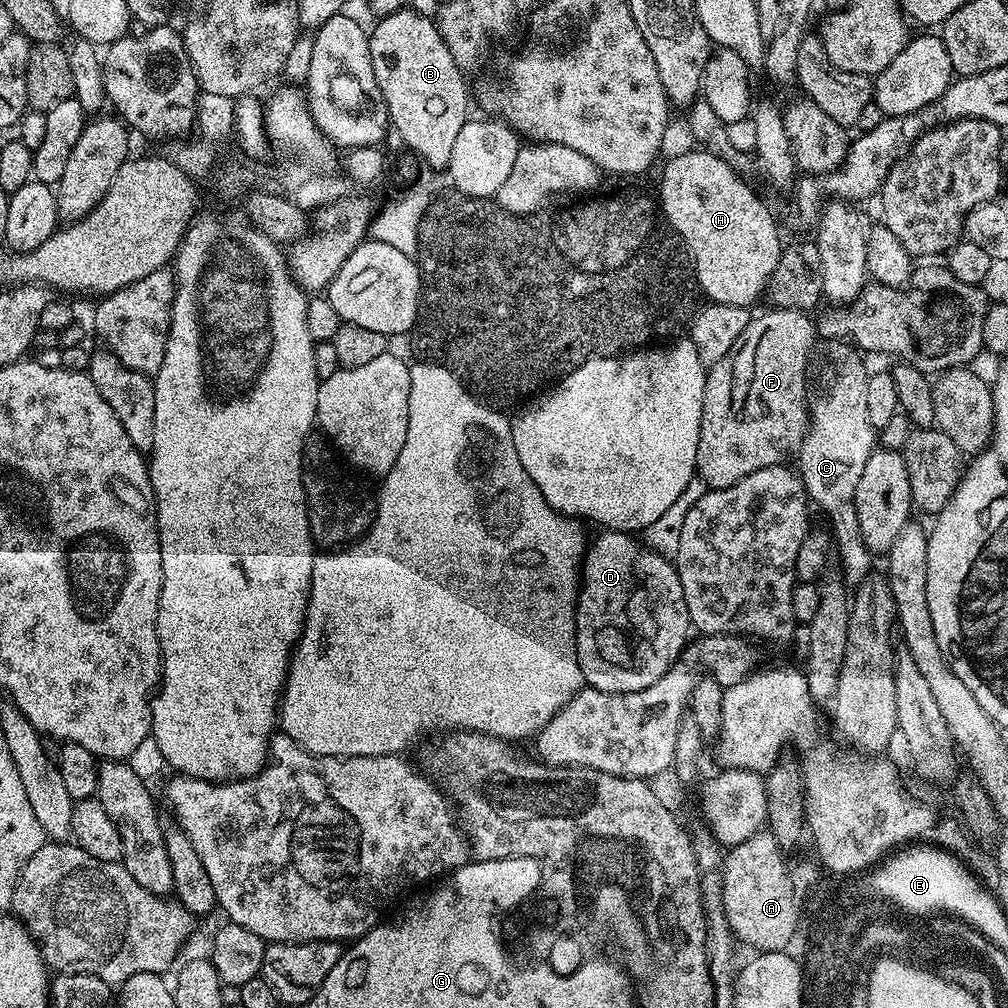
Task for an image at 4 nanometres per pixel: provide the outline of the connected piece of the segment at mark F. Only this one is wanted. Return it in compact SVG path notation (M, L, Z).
M773 307L772 312L764 312L761 316L753 315L749 319L746 330L738 334L738 342L722 358L722 362L711 365L706 376L704 397L702 398L702 426L698 434L698 454L696 455L696 476L703 480L709 489L729 488L737 484L742 478L754 474L763 468L769 468L775 464L784 464L787 456L795 457L800 448L804 445L804 437L808 434L810 423L810 380L808 384L808 359L812 356L812 347L816 344L816 328L807 311L799 308L777 308Z

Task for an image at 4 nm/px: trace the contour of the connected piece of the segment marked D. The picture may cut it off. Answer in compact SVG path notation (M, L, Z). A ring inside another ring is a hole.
M604 530L599 533L600 540L587 545L582 565L582 583L576 597L576 653L578 654L578 666L584 675L584 682L587 687L599 692L641 692L654 682L658 682L670 671L673 664L680 659L686 645L689 643L690 621L688 618L688 607L686 598L682 594L682 582L676 573L675 563L669 557L659 556L643 543L635 544L633 537L627 532L613 532Z

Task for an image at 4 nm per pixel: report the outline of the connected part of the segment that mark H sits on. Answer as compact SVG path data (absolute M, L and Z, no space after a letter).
M696 150L700 152L680 152L673 160L668 160L664 164L664 169L660 172L660 196L658 195L659 210L665 220L681 238L685 240L685 245L689 250L689 254L694 257L700 268L700 283L701 290L709 297L713 304L726 303L730 306L742 306L748 308L752 306L759 296L765 295L768 284L772 280L772 275L776 273L776 267L782 255L782 247L780 248L780 236L776 233L776 220L772 217L772 212L768 209L768 204L732 169L733 165L725 160L723 156L717 156L711 150Z

